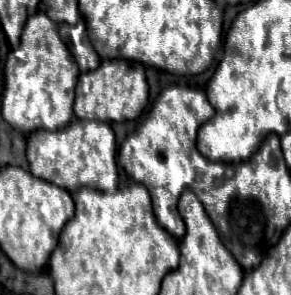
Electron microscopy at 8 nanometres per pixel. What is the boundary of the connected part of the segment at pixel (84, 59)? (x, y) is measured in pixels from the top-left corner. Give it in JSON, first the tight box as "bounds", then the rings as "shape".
{"bounds":[58,21,100,73],"shape":[[[84,21],[75,25],[62,23],[58,31],[70,53],[73,53],[73,59],[77,61],[81,73],[95,70],[99,66],[100,58],[89,41]]]}

